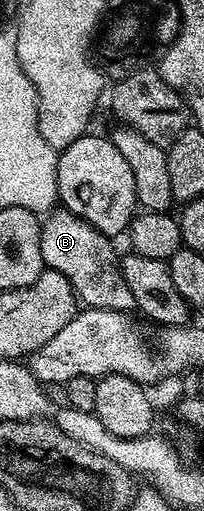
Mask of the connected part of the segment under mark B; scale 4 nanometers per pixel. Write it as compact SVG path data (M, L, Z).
M53 210L47 213L40 226L40 237L45 269L61 272L70 282L72 291L87 307L127 313L135 309L134 294L130 294L130 286L126 286L126 278L122 278L121 257L116 256L116 248L112 245L115 243L109 237L103 236L98 230L94 230L94 226L67 210Z

